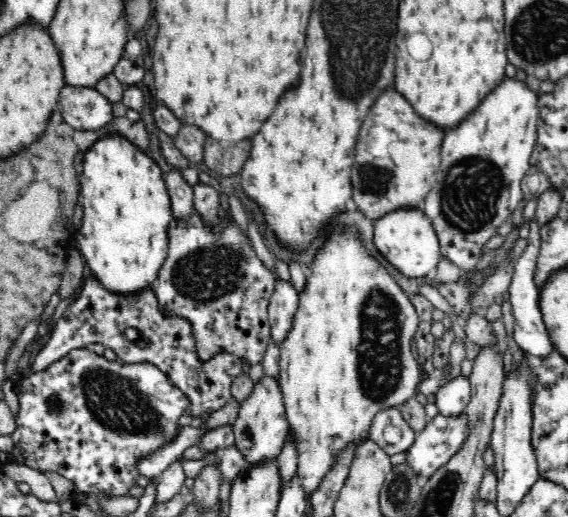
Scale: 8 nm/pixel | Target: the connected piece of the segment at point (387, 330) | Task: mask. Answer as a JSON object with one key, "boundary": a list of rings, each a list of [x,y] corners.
{"boundary":[[[334,227],[334,230],[336,232],[330,234],[328,242],[323,244],[311,264],[311,273],[307,277],[307,286],[300,293],[301,297],[299,298],[299,307],[294,319],[293,329],[280,348],[279,378],[276,380],[278,387],[282,391],[284,416],[286,417],[286,423],[288,423],[288,432],[292,436],[292,442],[294,442],[294,450],[296,450],[296,478],[299,483],[299,490],[302,490],[306,498],[320,490],[320,486],[324,486],[324,480],[328,480],[328,472],[332,472],[332,468],[340,462],[340,454],[344,454],[344,451],[348,449],[359,449],[360,446],[366,446],[370,442],[370,431],[374,417],[379,412],[396,409],[407,400],[416,397],[419,393],[419,384],[422,382],[422,378],[420,378],[421,364],[412,354],[412,346],[410,345],[412,334],[416,332],[418,326],[418,315],[415,306],[406,297],[406,294],[402,292],[402,289],[396,285],[394,279],[388,274],[388,270],[381,263],[378,263],[376,259],[370,258],[370,254],[360,244],[356,234],[350,234],[352,232],[350,228],[339,231],[338,227]]]}

